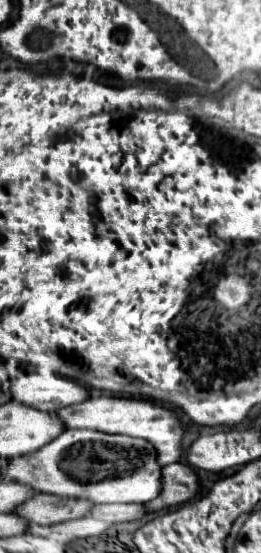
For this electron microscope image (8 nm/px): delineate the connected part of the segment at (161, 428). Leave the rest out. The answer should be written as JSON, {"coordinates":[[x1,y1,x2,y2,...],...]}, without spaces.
{"coordinates":[[100,394,100,396,92,396,92,398,84,400,82,404,66,406,66,408,54,412,54,416,64,424,66,430,88,428,88,430,98,430,98,432,106,432,106,434,122,434,122,436,142,438,142,440,154,444,154,450,158,454,158,464,162,464,162,466,178,462,178,458,180,458,182,424,172,410,162,408,152,400]]}

